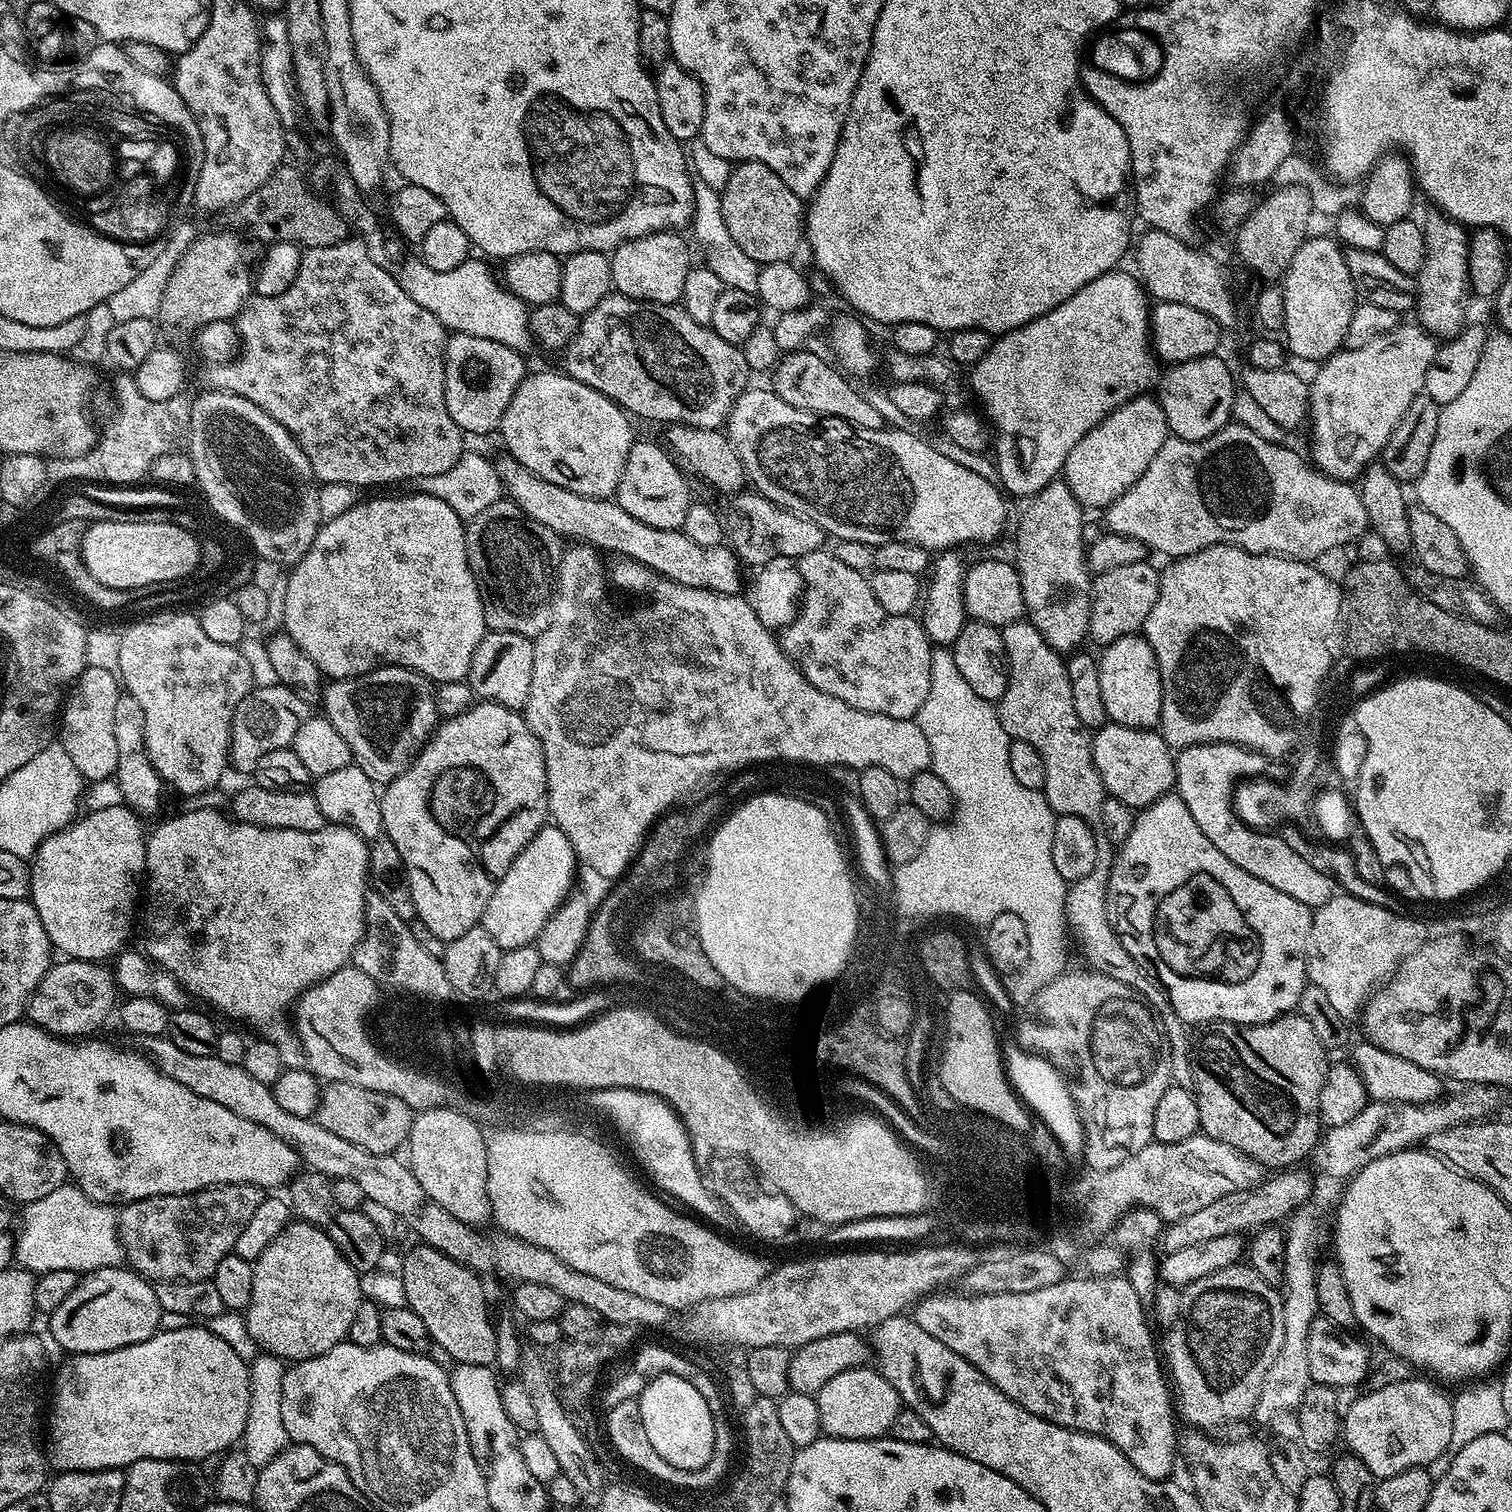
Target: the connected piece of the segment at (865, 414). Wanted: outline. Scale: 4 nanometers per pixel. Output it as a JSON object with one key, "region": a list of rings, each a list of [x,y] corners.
{"region":[[[806,351],[783,353],[771,373],[771,391],[775,392],[778,398],[782,398],[782,402],[786,402],[806,414],[812,415],[813,412],[816,418],[826,416],[842,418],[855,428],[878,430],[885,427],[886,421],[884,421],[883,414],[852,385],[855,383],[839,367],[833,366],[831,363],[828,365],[816,352]]]}

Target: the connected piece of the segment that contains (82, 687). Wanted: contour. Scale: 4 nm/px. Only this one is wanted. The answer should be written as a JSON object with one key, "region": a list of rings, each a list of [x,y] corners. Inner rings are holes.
{"region":[[[88,666],[71,685],[70,691],[63,701],[62,711],[58,716],[58,743],[66,750],[66,754],[70,754],[74,766],[78,766],[85,781],[110,780],[115,777],[118,766],[118,746],[114,739],[114,705],[121,694],[122,684],[115,671]]]}

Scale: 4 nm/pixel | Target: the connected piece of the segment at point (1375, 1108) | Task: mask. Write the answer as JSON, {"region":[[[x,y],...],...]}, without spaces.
{"region":[[[1469,1084],[1459,1090],[1461,1092],[1456,1092],[1453,1096],[1445,1095],[1427,1104],[1411,1104],[1405,1100],[1374,1100],[1365,1104],[1363,1110],[1354,1114],[1354,1118],[1350,1118],[1350,1122],[1329,1128],[1321,1135],[1310,1153],[1310,1161],[1312,1160],[1313,1164],[1311,1167],[1317,1173],[1320,1171],[1324,1176],[1333,1176],[1334,1179],[1344,1182],[1362,1171],[1370,1162],[1386,1154],[1417,1147],[1426,1142],[1430,1134],[1438,1134],[1438,1130],[1483,1121],[1491,1117],[1495,1113],[1492,1111],[1500,1104],[1502,1092],[1499,1087],[1492,1087],[1490,1084]]]}

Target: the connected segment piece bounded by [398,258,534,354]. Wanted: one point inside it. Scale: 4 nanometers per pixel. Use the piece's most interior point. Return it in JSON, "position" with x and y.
{"position":[470,299]}

